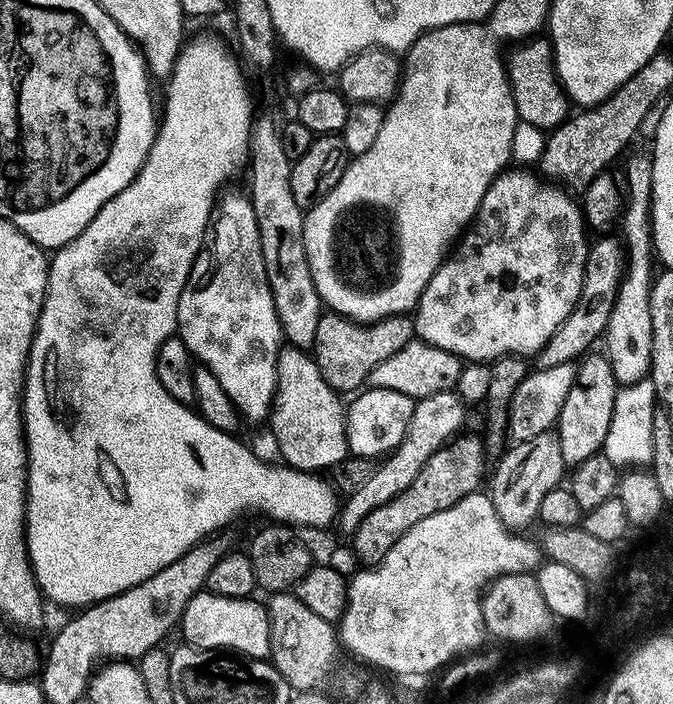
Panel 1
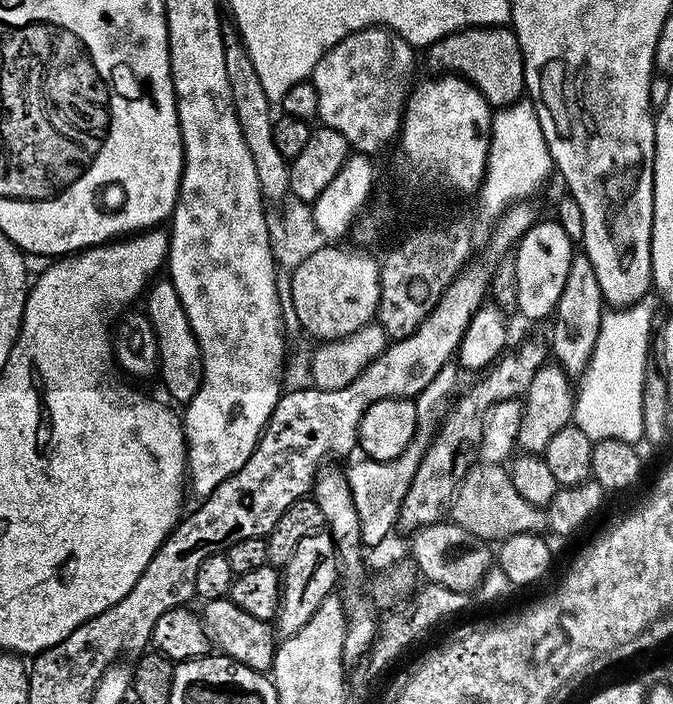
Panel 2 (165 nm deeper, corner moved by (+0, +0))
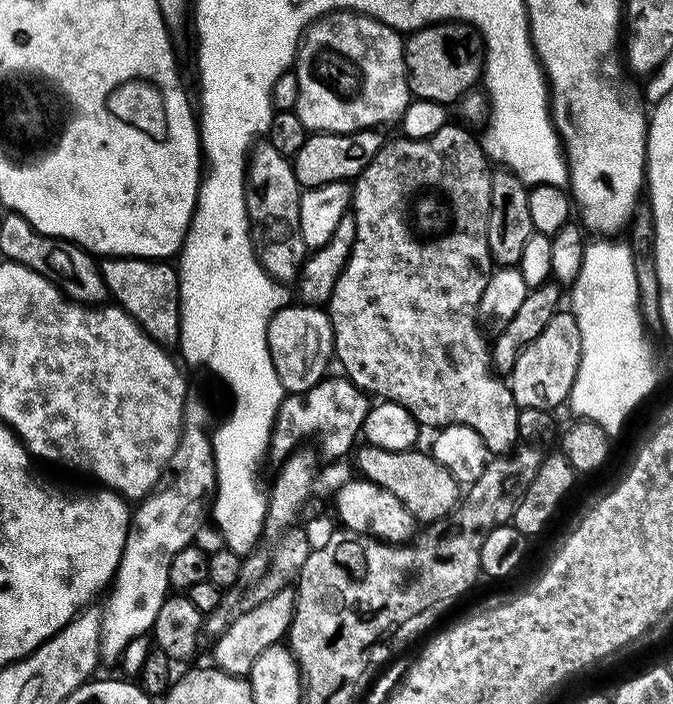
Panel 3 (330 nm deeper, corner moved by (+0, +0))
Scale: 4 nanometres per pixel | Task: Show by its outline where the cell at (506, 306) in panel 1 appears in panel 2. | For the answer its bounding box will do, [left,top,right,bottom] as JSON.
[514,219,574,321]

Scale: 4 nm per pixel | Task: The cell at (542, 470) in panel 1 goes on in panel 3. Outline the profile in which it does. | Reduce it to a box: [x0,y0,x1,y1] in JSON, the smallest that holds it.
[510,311,582,412]

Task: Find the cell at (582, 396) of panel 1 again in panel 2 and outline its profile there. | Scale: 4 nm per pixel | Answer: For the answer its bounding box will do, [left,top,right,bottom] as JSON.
[548,252,605,378]

